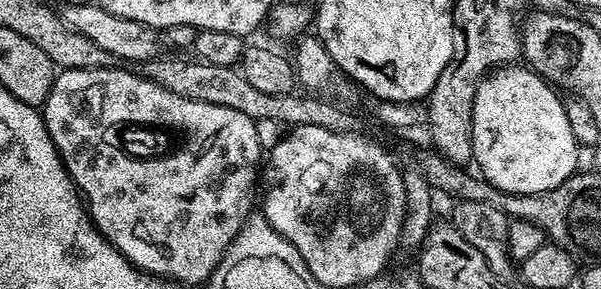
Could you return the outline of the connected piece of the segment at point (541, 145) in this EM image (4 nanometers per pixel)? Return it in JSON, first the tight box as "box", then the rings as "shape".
{"box":[471,67,580,193],"shape":[[[504,67],[495,70],[493,73],[488,73],[477,89],[477,95],[473,101],[473,119],[471,120],[473,161],[476,166],[479,164],[480,170],[478,169],[478,172],[481,174],[483,180],[488,181],[489,184],[493,187],[497,187],[501,191],[505,191],[506,193],[540,193],[541,191],[549,191],[553,187],[565,183],[573,176],[577,169],[575,164],[579,161],[580,150],[575,143],[573,127],[569,127],[569,115],[567,114],[564,98],[559,98],[558,95],[560,96],[560,94],[556,92],[544,78],[540,77],[534,69],[530,67],[522,67],[523,69],[519,68],[520,67]]]}

